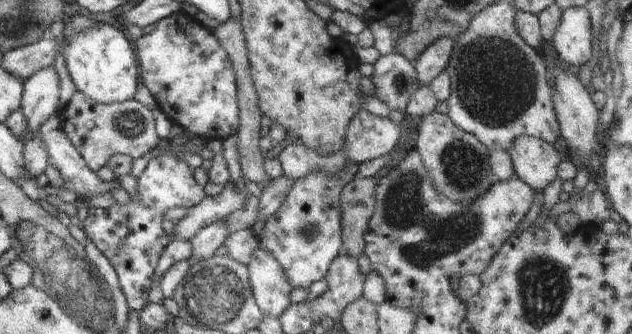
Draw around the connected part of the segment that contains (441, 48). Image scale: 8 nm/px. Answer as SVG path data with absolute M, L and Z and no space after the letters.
M456 38L436 40L422 52L422 55L419 55L418 59L415 59L413 66L417 73L419 87L429 86L431 81L446 69L455 41Z

